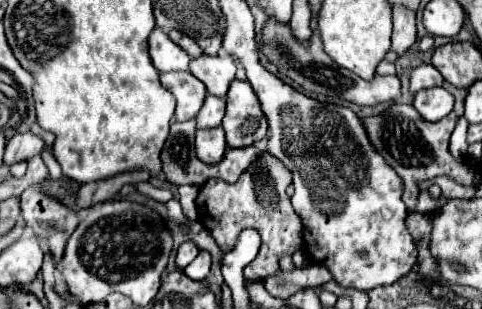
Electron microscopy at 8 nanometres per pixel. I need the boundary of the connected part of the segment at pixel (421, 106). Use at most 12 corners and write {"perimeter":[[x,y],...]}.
{"perimeter":[[446,88],[422,90],[414,108],[428,122],[452,112],[454,98]]}

